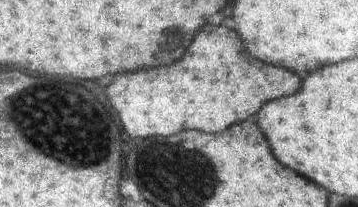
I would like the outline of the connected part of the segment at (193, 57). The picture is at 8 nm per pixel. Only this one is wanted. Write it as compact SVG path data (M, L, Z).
M203 26L183 60L171 66L115 76L109 86L109 102L119 112L121 126L131 138L171 136L183 128L223 132L231 124L243 122L259 112L265 102L295 94L299 86L301 78L293 72L251 58L243 50L243 40L233 30L225 26Z

